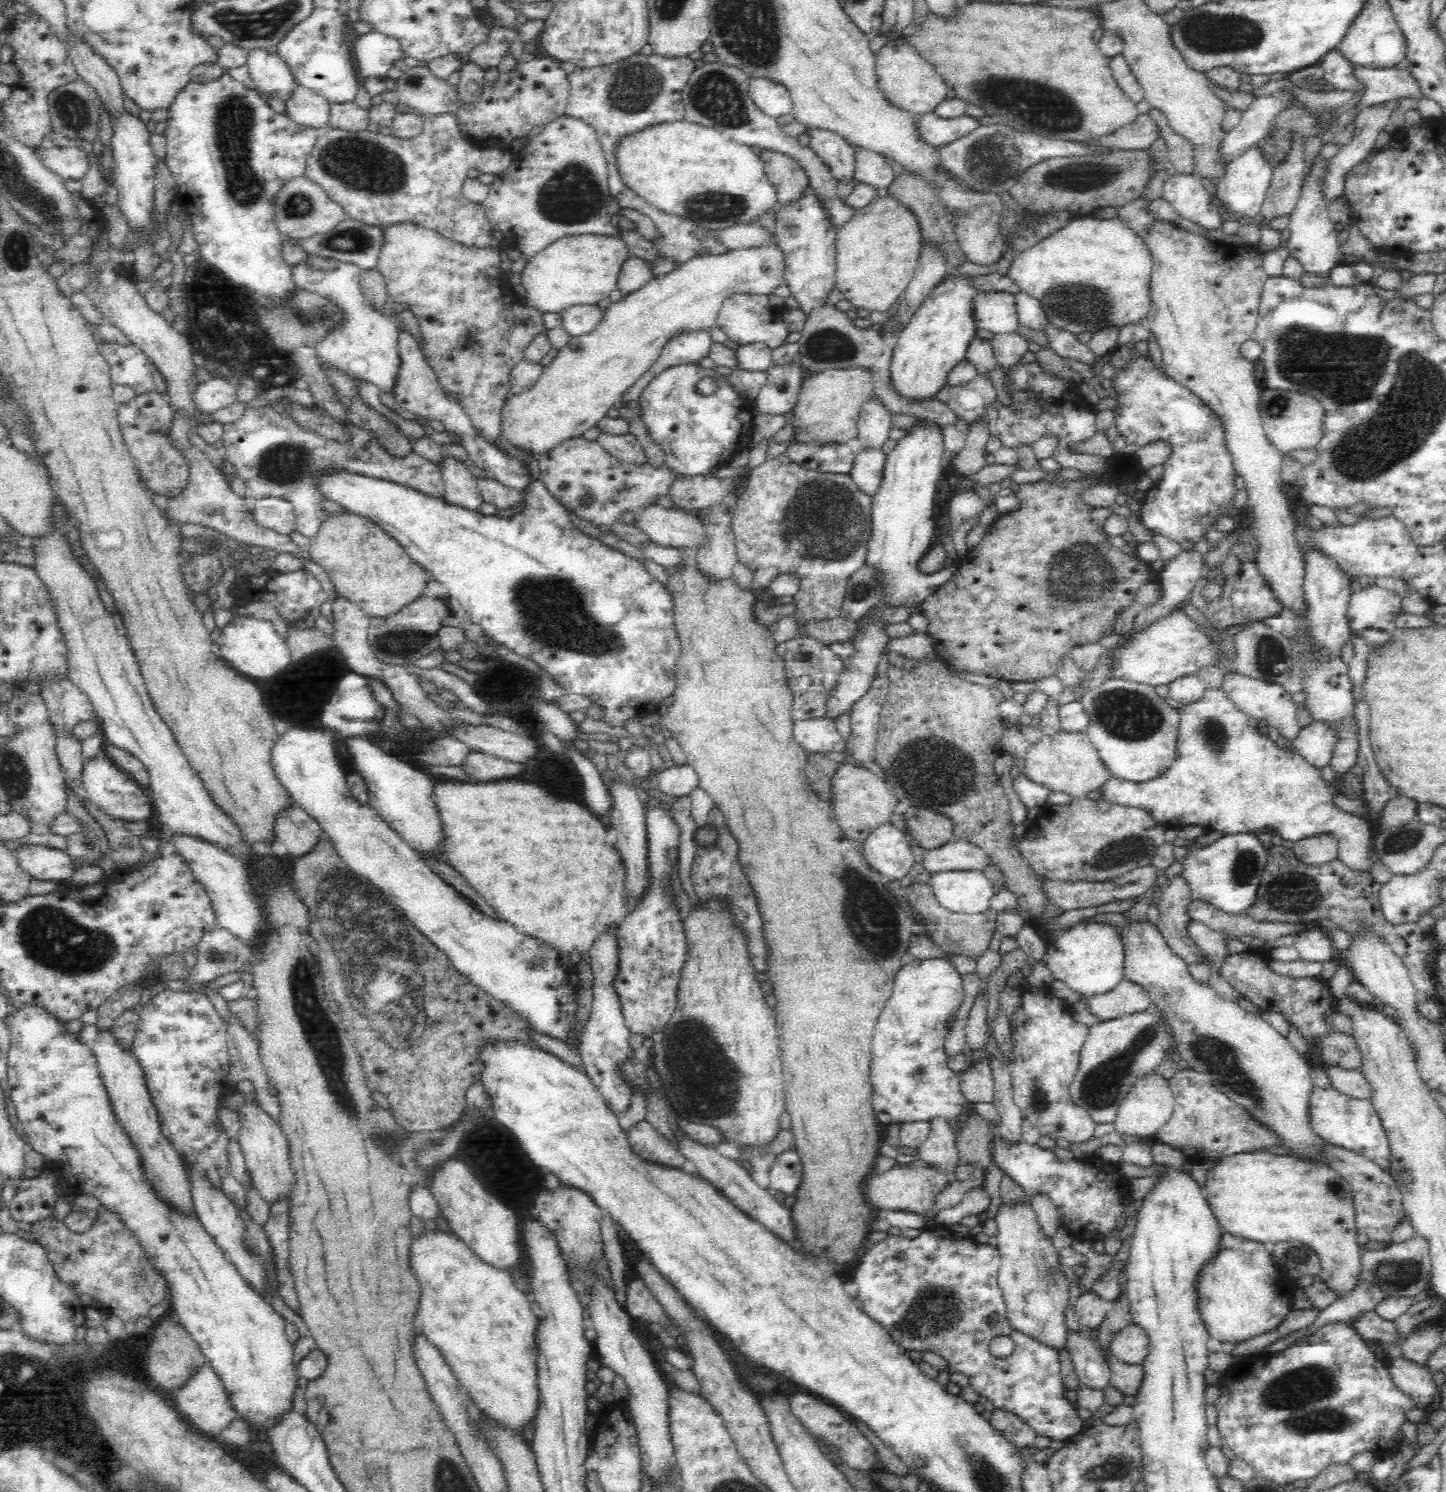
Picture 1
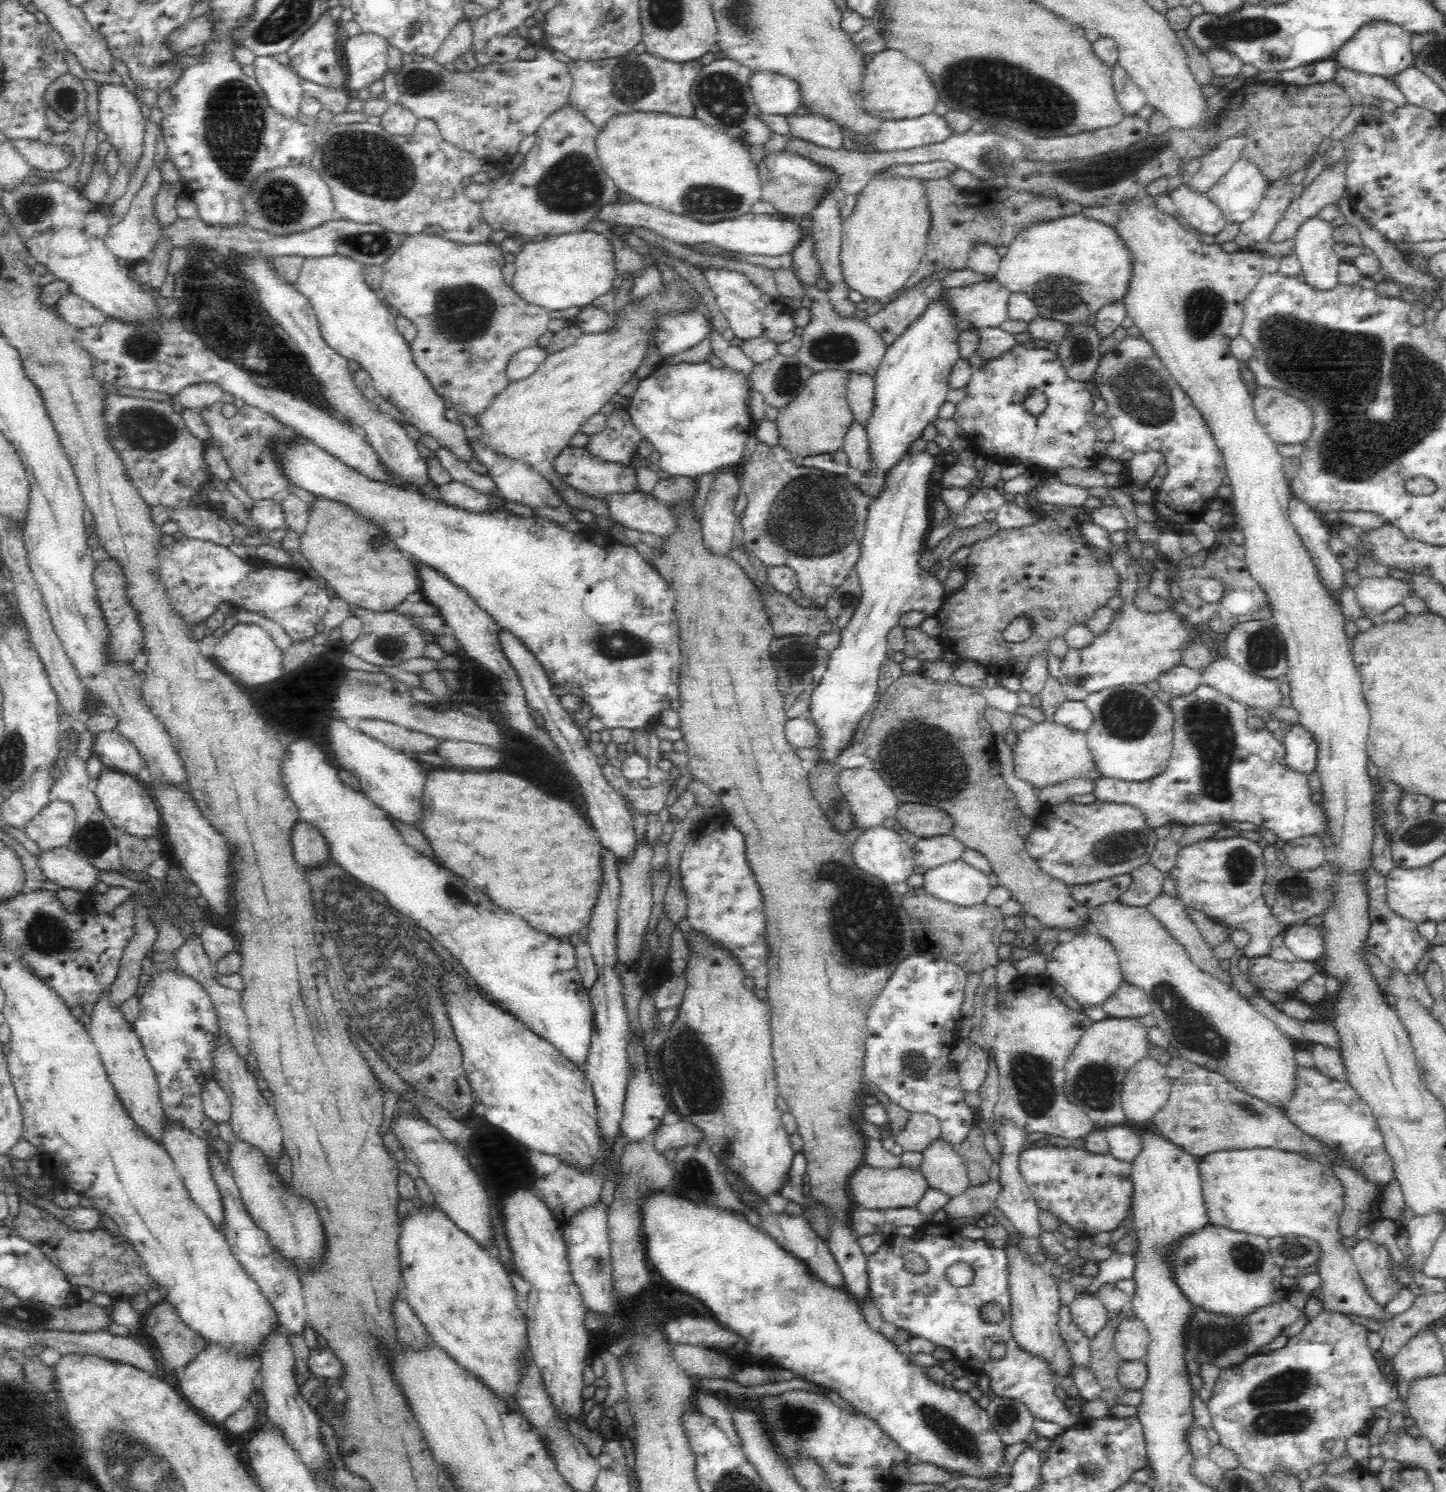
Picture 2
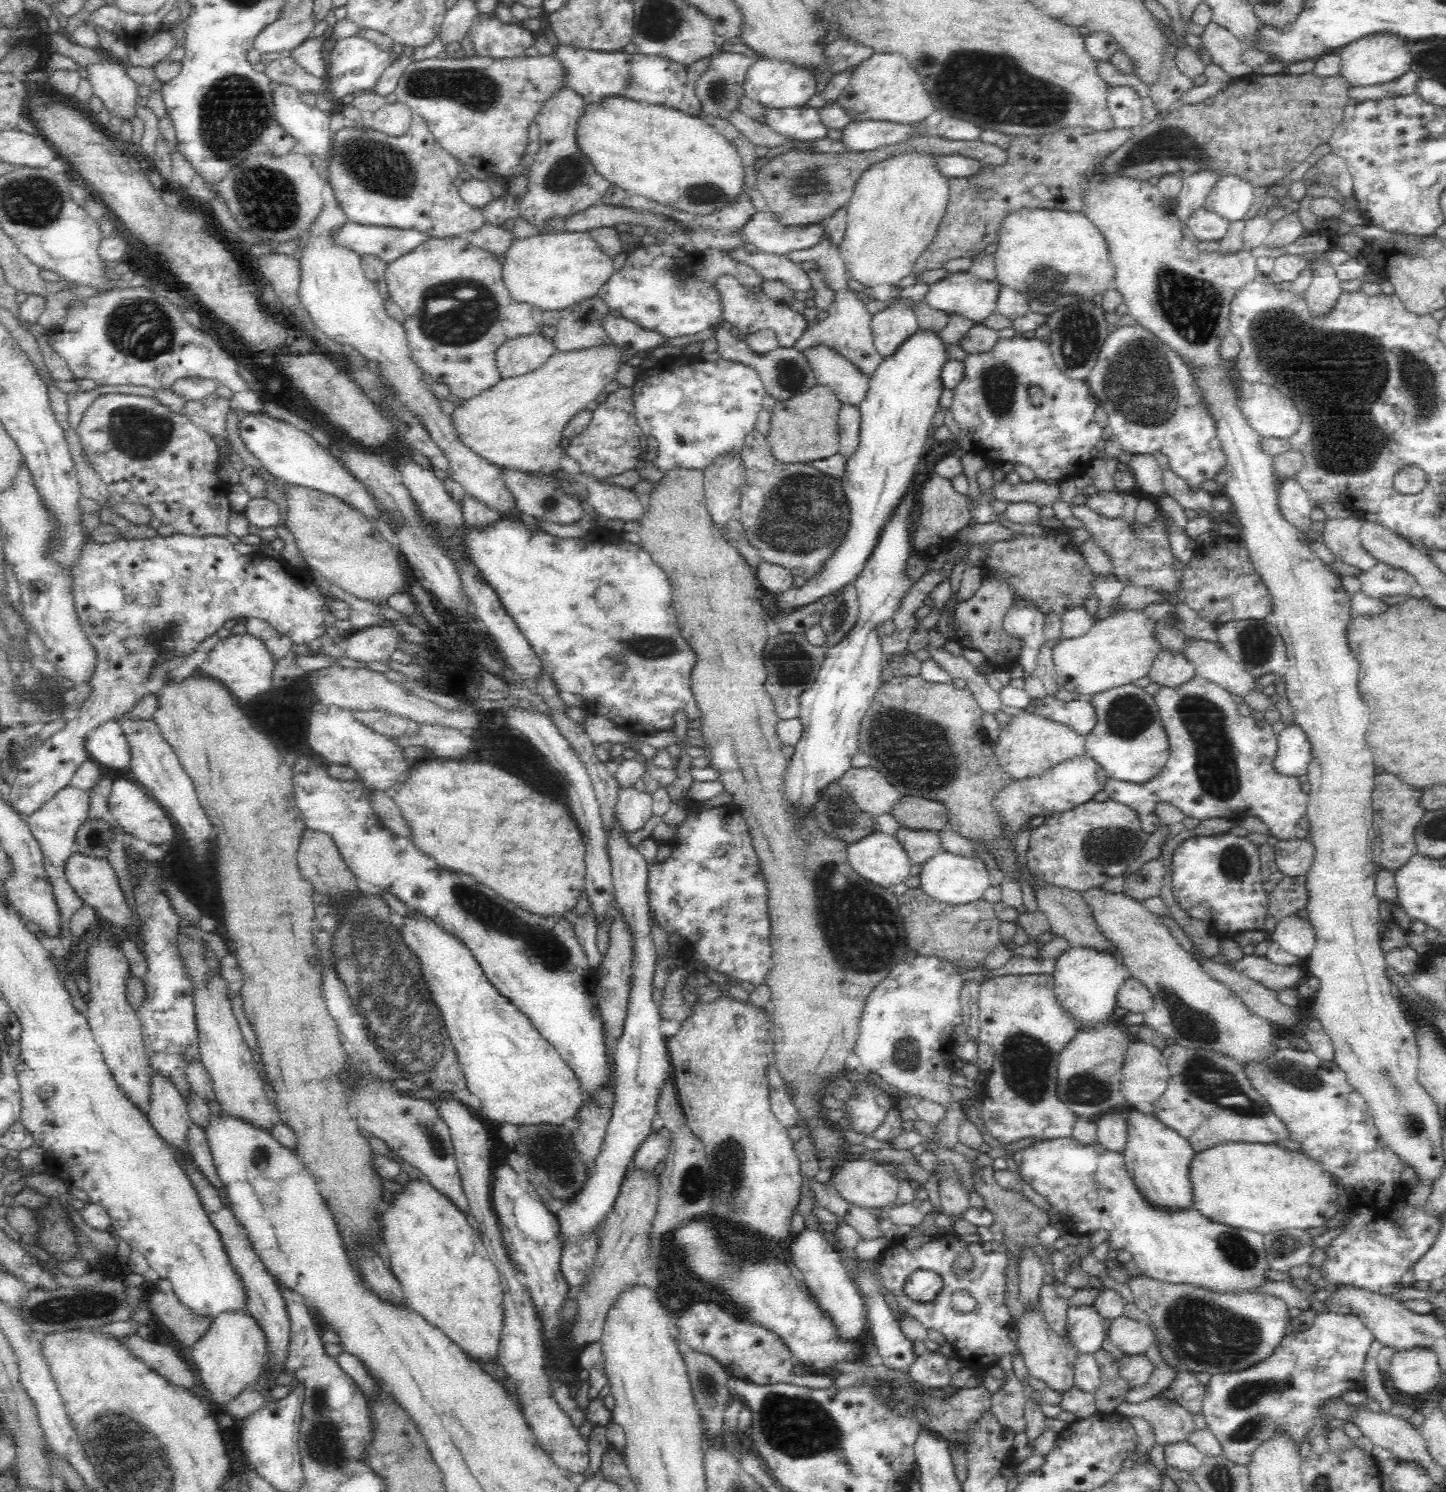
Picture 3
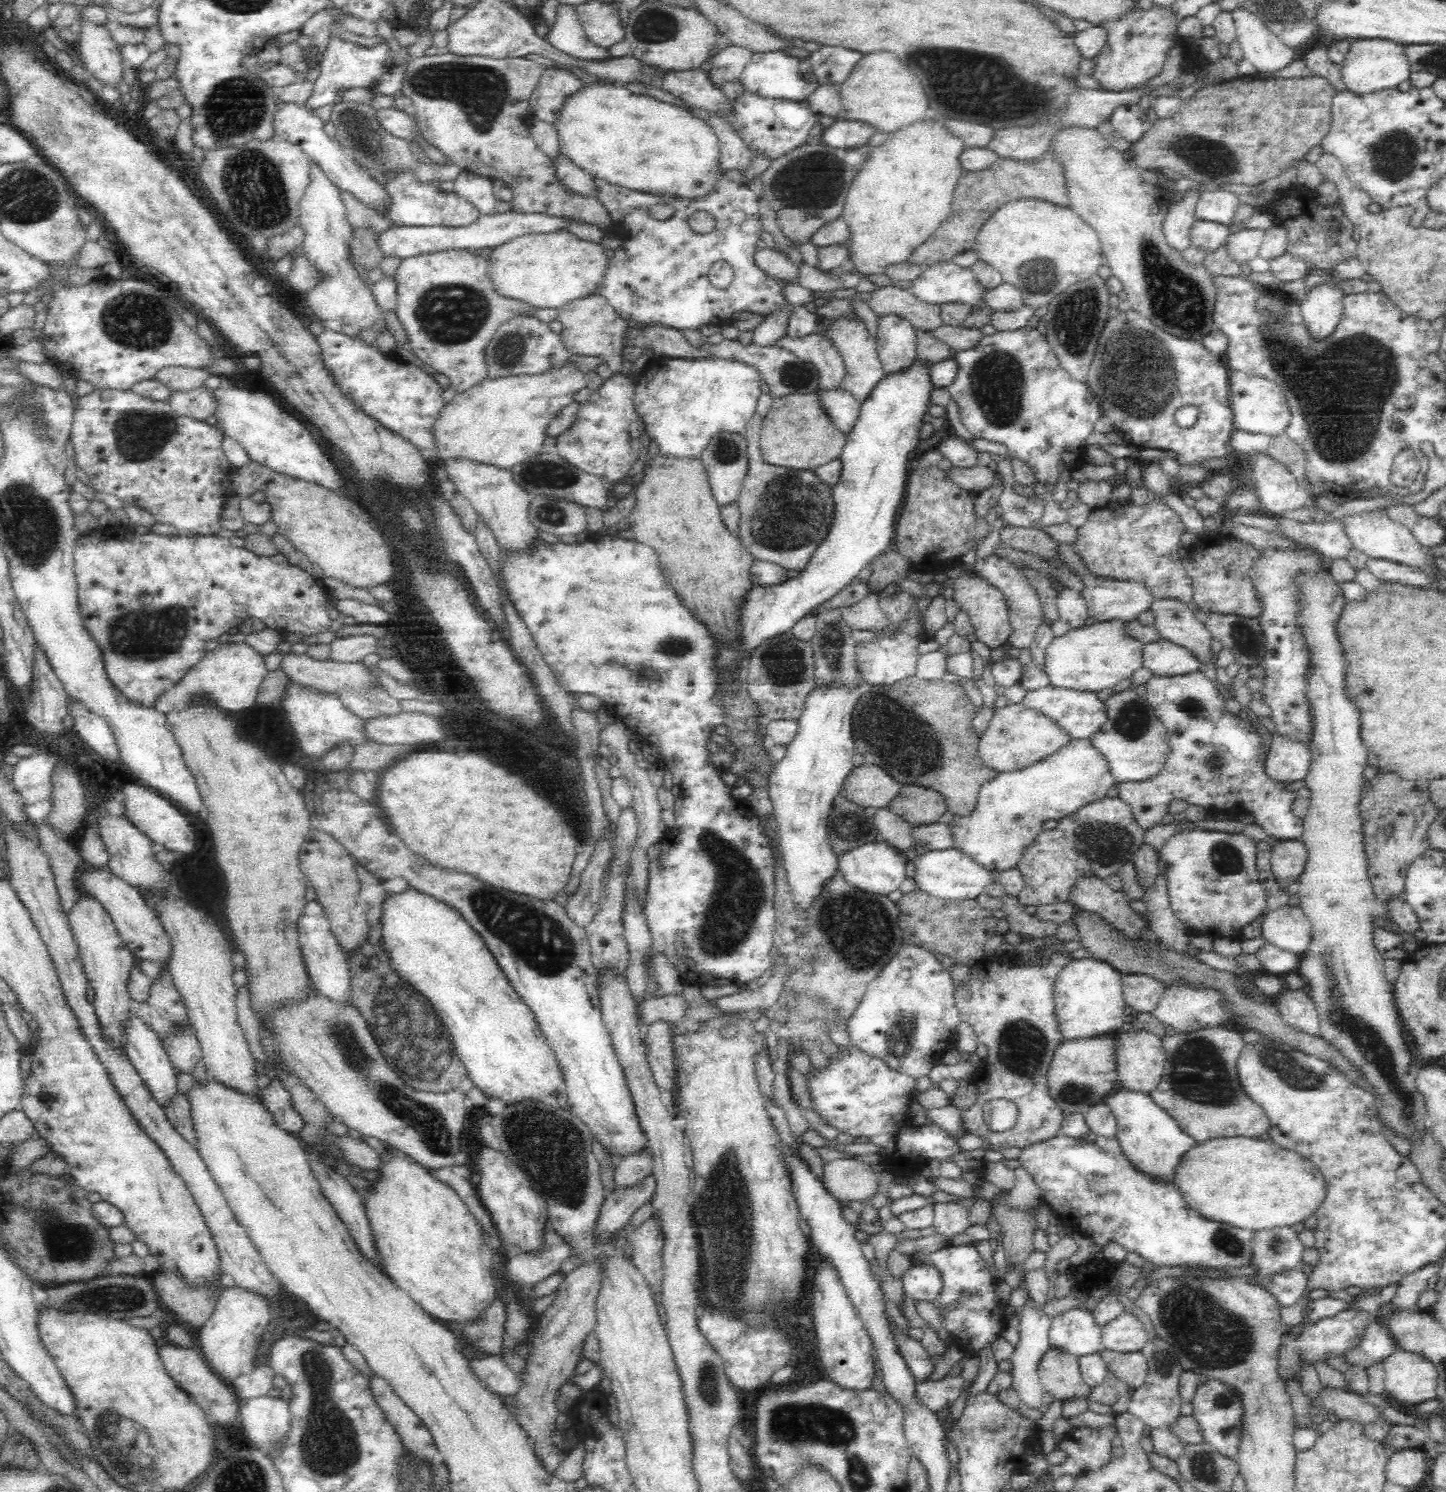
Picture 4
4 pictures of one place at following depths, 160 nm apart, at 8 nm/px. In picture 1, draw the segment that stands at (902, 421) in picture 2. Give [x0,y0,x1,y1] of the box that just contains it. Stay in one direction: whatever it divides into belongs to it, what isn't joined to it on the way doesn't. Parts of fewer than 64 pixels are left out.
[889,275,978,402]

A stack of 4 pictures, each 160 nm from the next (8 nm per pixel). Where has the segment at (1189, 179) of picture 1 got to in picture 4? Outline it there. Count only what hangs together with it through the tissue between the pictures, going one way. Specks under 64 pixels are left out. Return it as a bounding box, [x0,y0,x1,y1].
[1189,220,1228,256]

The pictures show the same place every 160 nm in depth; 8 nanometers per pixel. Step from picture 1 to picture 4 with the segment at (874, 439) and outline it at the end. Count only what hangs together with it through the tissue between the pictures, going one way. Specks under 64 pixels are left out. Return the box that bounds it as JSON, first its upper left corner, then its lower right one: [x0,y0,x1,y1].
[774,332,845,387]

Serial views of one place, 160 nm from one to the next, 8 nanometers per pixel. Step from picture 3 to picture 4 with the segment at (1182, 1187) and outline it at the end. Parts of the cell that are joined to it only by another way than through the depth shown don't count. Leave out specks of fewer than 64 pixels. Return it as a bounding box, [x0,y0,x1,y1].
[1102,1080,1197,1180]

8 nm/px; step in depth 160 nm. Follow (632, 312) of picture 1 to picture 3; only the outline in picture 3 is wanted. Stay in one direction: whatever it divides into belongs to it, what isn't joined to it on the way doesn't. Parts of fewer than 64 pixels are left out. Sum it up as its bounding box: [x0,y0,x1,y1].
[449,344,624,474]

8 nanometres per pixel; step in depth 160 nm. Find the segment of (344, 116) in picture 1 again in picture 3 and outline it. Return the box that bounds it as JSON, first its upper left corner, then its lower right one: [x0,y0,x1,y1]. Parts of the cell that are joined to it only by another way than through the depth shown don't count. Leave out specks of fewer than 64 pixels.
[265,53,325,94]

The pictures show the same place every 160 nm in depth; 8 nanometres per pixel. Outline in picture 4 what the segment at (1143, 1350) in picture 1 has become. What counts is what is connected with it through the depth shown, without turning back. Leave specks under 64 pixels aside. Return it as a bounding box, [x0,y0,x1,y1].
[1100,1310,1147,1351]

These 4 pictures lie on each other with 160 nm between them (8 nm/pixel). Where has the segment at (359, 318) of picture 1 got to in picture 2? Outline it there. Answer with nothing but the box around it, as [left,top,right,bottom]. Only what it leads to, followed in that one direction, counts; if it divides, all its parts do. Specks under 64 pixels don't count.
[294,254,477,465]

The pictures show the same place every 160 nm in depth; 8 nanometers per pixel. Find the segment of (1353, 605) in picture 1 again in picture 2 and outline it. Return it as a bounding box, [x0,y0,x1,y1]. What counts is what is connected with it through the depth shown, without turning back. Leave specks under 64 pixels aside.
[1354,575,1410,623]

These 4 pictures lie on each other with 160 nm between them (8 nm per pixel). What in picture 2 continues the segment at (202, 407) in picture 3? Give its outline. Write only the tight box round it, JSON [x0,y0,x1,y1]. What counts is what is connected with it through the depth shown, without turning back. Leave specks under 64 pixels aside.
[199,401,308,534]

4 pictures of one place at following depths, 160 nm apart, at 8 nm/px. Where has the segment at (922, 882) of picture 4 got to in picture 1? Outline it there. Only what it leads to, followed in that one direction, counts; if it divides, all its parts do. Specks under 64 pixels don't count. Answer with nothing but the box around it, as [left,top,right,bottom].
[927,869,994,912]

